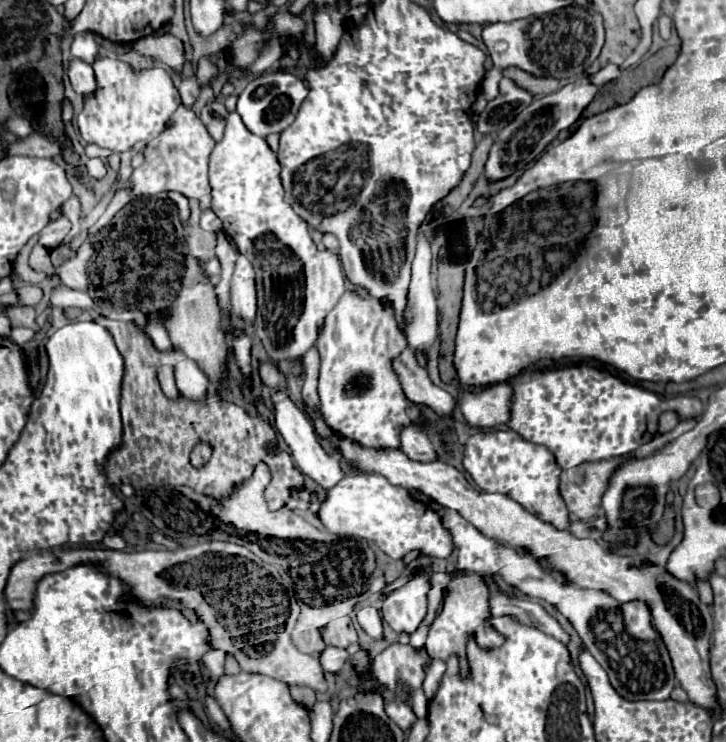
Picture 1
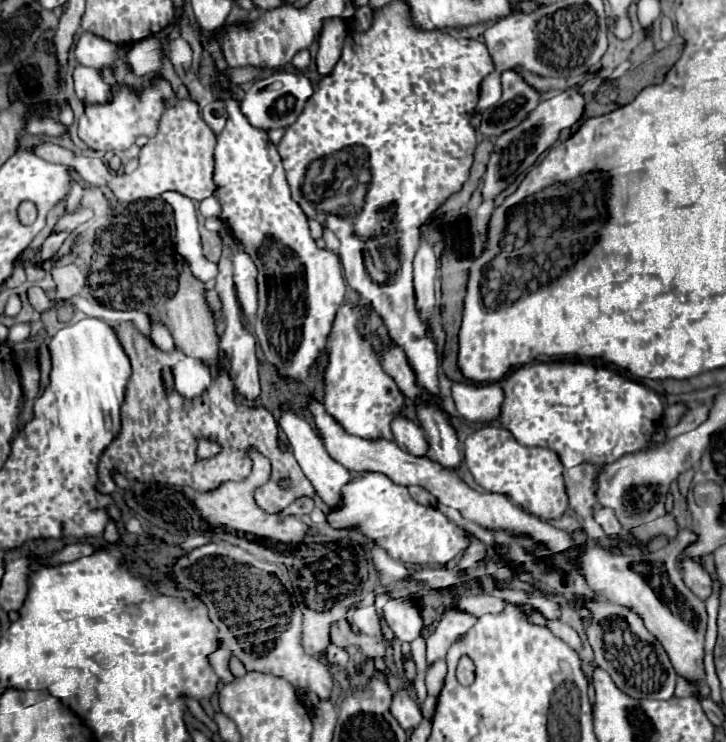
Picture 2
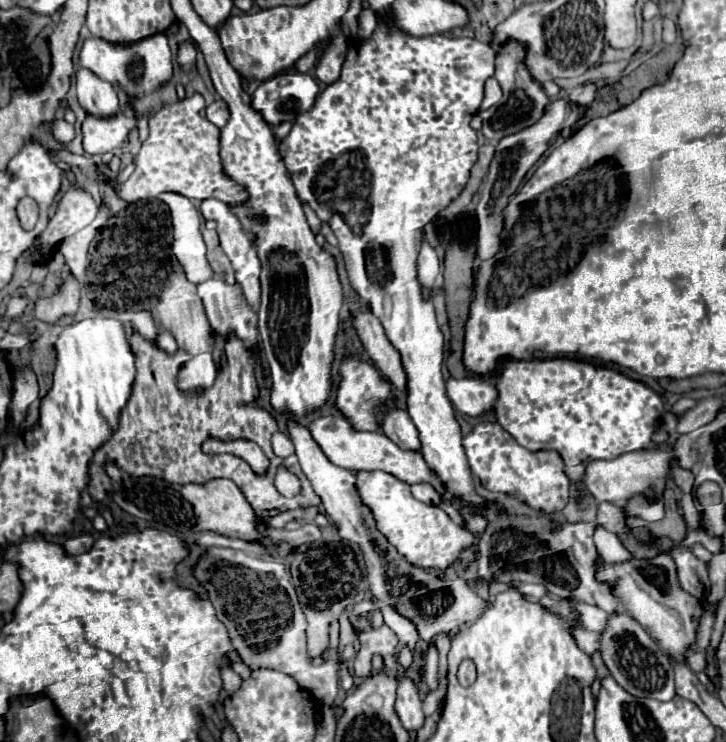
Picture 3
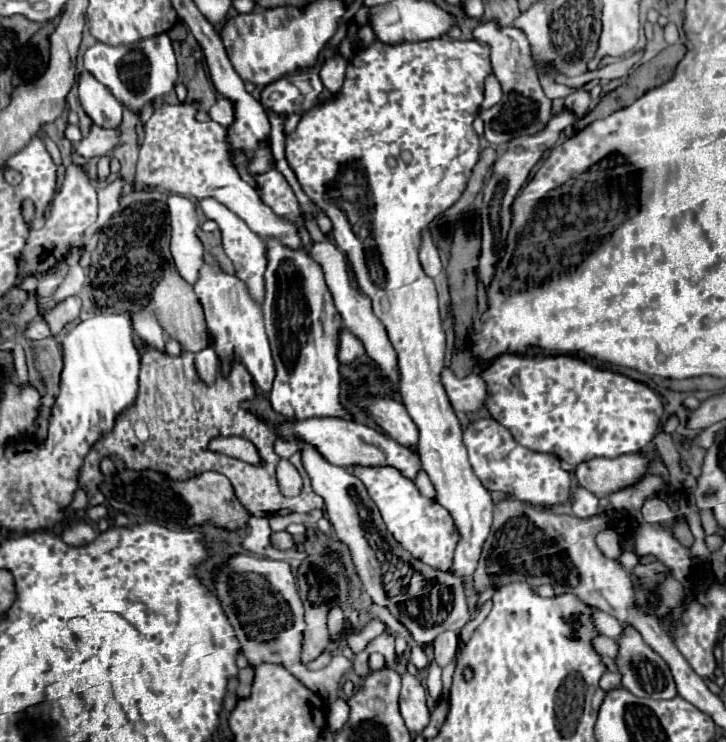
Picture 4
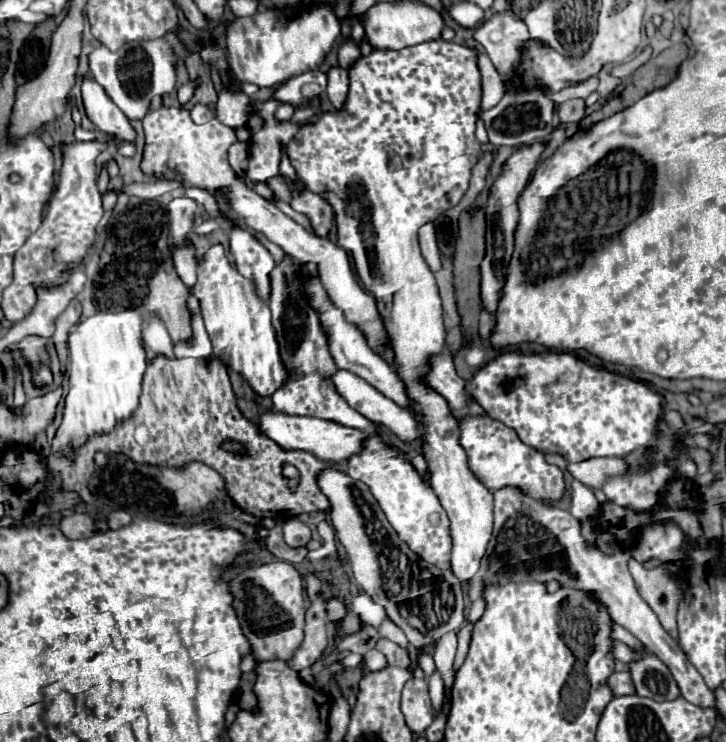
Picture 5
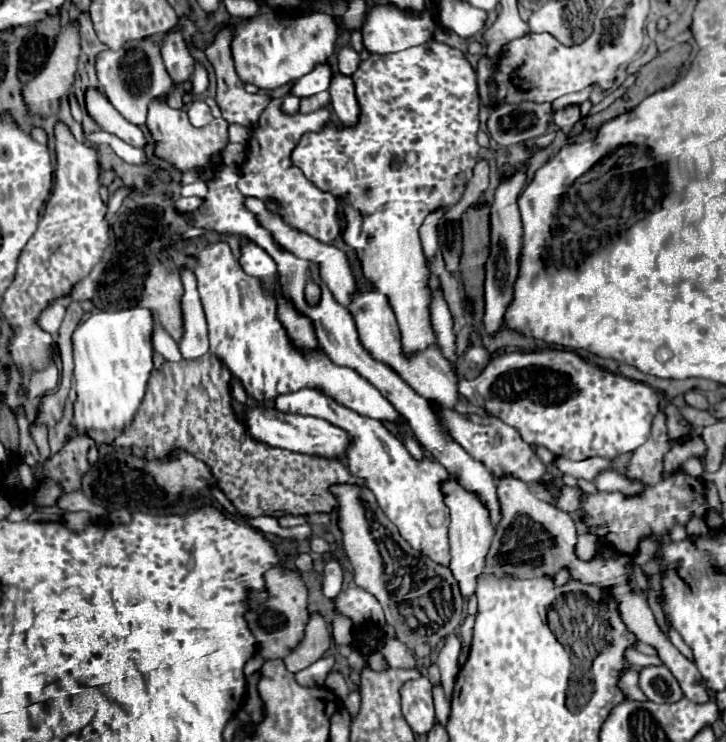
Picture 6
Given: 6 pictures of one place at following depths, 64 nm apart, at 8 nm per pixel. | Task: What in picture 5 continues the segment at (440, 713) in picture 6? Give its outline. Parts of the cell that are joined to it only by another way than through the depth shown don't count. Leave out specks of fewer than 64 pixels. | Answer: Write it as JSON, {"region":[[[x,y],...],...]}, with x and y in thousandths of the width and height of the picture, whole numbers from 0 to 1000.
{"region":[[[603,906],[590,914],[590,925],[592,925],[595,951],[598,951],[601,962],[606,962],[609,960],[609,951],[612,951],[612,922],[609,922],[609,914],[606,914]]]}

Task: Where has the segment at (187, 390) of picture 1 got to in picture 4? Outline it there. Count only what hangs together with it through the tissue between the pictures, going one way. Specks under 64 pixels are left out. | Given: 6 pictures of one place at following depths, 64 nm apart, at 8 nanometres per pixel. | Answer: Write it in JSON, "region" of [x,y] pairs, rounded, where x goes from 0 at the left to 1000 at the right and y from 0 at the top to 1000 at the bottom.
{"region":[[[284,466],[281,472],[270,474],[270,499],[281,515],[295,515],[300,501],[300,482],[292,466]]]}

